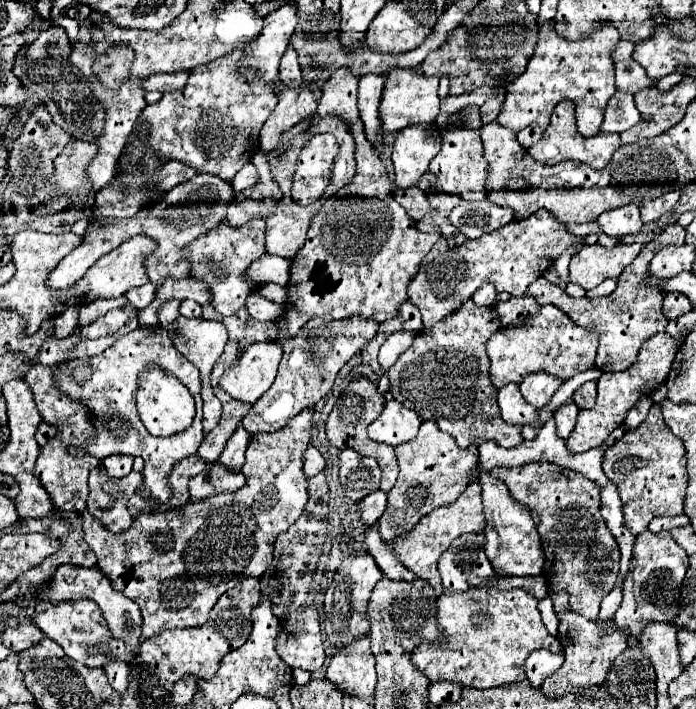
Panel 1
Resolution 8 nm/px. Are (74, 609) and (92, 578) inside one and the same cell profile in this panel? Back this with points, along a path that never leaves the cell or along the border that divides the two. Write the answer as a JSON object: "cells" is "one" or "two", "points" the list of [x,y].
{"cells":"two","points":[[47,605],[65,600],[89,598],[90,601],[93,601],[101,609],[111,634],[115,638],[122,640],[128,646],[128,650],[137,656]]}

